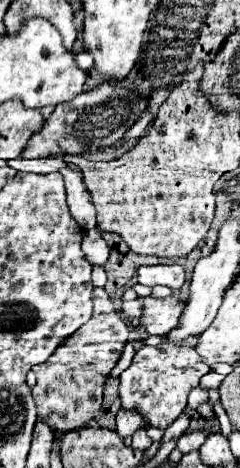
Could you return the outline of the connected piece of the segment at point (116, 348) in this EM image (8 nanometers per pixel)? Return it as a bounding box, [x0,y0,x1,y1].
[33,289,129,431]

